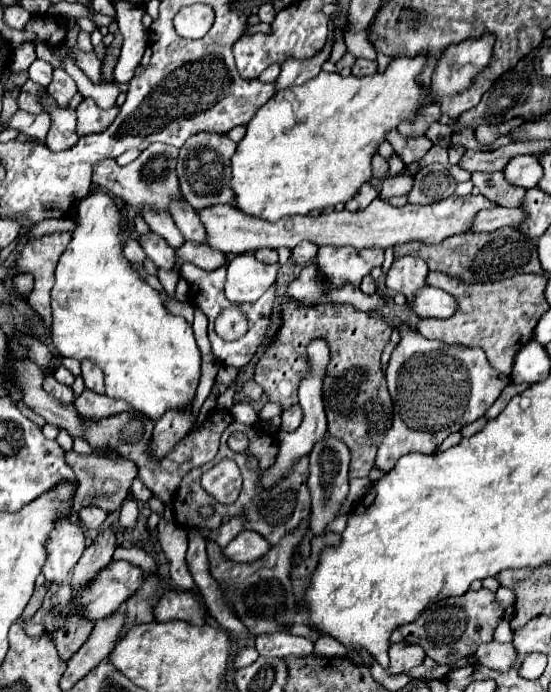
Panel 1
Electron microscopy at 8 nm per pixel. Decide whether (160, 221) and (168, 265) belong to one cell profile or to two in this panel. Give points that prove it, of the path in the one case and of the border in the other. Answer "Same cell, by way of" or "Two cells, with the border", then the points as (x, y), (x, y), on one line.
Two cells, with the border (151, 232), (157, 233), (158, 235), (160, 235), (160, 237), (163, 237), (167, 241), (168, 246), (176, 249)

